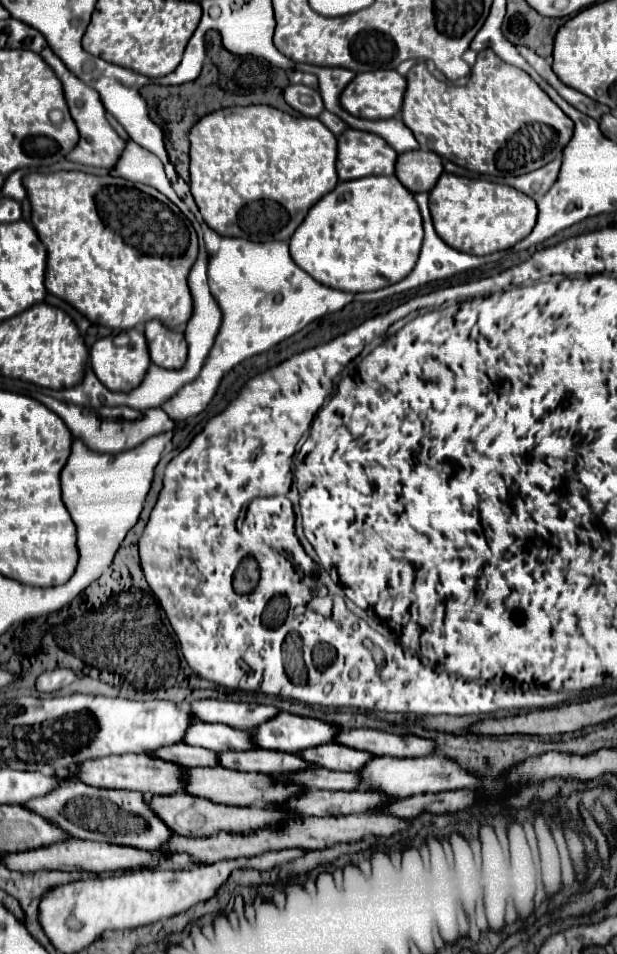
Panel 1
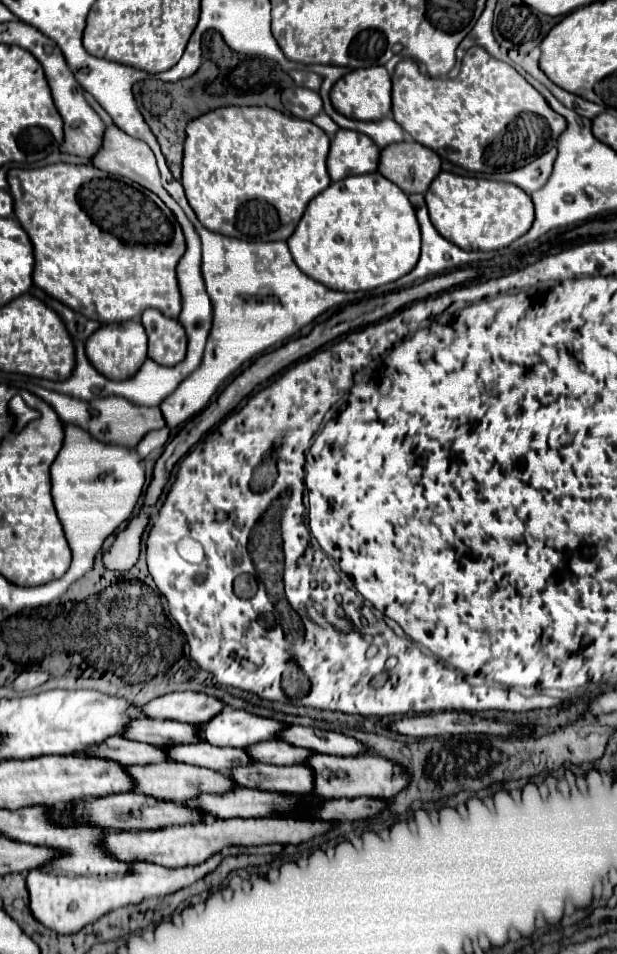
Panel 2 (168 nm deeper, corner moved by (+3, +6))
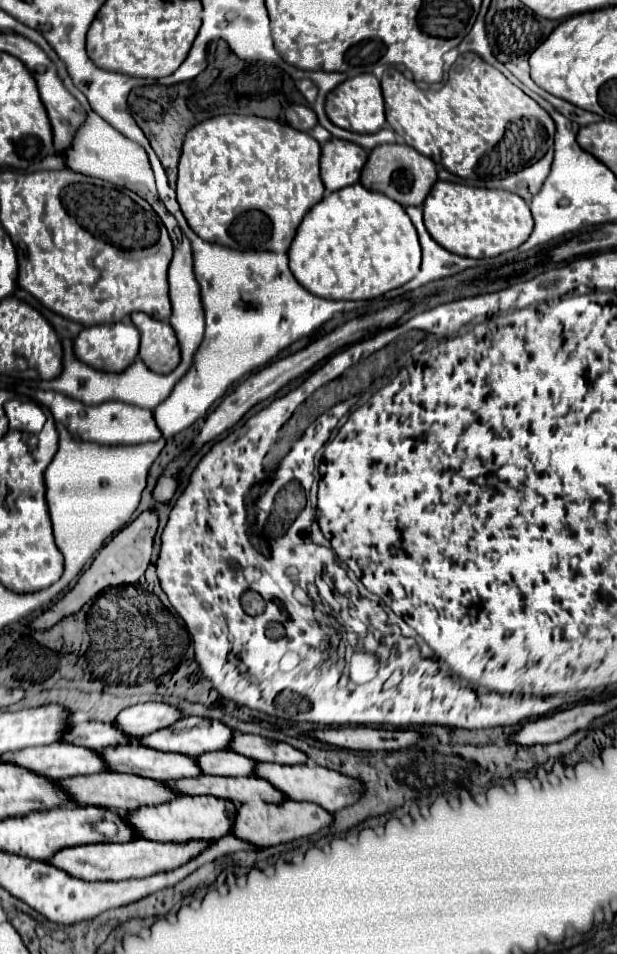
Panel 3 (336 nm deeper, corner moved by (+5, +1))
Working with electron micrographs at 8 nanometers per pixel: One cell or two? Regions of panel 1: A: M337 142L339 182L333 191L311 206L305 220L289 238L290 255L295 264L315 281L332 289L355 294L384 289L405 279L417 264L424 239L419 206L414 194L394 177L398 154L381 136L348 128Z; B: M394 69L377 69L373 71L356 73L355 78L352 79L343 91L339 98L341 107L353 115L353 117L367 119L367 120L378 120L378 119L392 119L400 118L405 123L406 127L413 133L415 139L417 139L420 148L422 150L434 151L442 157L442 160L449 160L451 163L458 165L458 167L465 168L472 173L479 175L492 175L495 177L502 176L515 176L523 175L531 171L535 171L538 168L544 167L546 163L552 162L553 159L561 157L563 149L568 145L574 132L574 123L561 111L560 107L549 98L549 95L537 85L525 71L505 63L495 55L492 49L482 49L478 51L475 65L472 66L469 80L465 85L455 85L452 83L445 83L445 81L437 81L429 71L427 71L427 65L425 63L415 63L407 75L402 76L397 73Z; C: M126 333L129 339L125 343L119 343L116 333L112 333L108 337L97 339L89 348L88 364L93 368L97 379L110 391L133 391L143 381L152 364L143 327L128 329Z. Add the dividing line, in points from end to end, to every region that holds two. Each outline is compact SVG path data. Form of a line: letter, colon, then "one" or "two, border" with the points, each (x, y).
A: two, border (393, 176), (368, 175), (339, 182)
B: two, border (405, 77), (406, 86), (402, 96), (399, 116)
C: one

